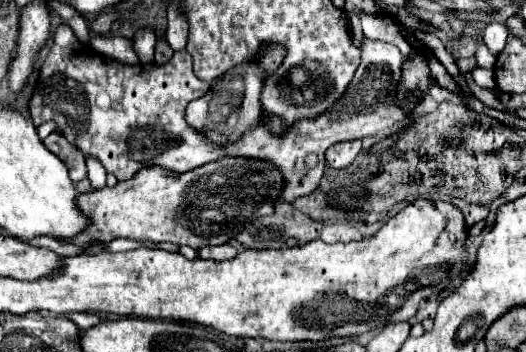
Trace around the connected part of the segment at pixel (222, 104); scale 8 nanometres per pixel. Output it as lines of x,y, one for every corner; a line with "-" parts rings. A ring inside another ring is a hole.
270,46
262,54
264,56
262,56
262,60
258,60
258,64
240,64
240,66
228,70
224,76
212,80
208,94
204,94
200,100
194,100
188,104
186,122
196,132
206,136
210,142
214,142
218,146
226,146
228,142
240,140
242,132
260,124
262,78
280,66
280,62
284,58
284,50
278,46

